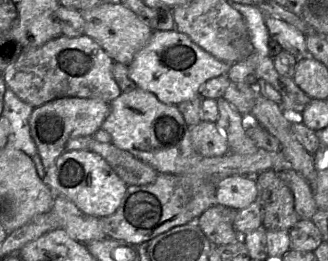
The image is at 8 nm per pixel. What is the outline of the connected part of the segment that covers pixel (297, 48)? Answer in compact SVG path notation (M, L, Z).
M265 16L265 24L270 38L277 41L285 51L297 58L297 61L308 55L305 35L297 28L270 16Z

